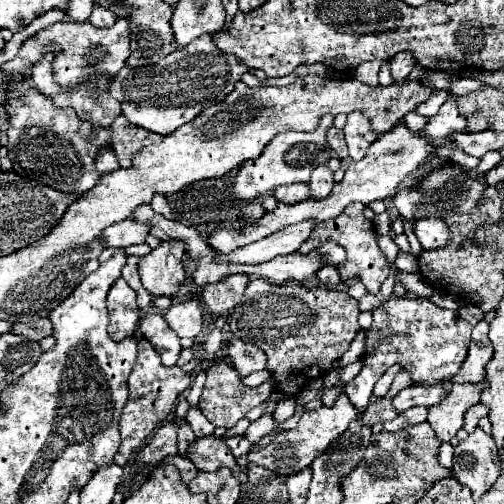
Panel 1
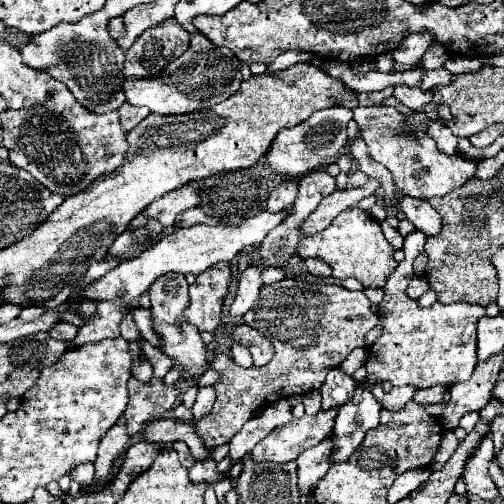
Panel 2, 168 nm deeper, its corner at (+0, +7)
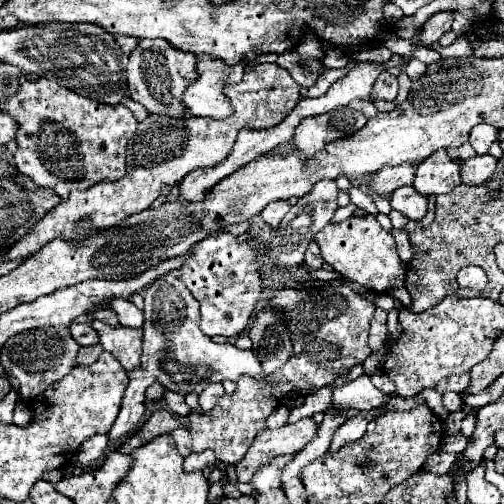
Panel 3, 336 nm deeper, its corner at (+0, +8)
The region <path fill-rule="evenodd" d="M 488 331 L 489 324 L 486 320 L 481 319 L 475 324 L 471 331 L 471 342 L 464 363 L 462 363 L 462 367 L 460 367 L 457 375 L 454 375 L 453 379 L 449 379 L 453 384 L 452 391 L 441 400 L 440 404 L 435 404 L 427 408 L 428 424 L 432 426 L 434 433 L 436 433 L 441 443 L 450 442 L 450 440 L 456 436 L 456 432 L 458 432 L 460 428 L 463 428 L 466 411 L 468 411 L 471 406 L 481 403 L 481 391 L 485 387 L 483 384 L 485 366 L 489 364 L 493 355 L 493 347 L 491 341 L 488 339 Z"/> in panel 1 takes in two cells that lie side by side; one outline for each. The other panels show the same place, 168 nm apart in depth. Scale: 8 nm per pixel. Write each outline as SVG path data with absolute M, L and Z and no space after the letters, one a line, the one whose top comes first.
M481 319L471 331L471 342L469 344L467 356L462 363L462 367L449 379L454 384L483 383L485 376L485 366L493 355L493 347L488 339L489 324Z
M465 383L452 385L452 391L441 400L440 404L435 404L427 408L427 421L432 426L434 433L438 437L438 440L442 443L450 442L455 436L456 432L463 428L464 415L466 411L475 406L475 404L481 403L481 391L485 385L483 383Z

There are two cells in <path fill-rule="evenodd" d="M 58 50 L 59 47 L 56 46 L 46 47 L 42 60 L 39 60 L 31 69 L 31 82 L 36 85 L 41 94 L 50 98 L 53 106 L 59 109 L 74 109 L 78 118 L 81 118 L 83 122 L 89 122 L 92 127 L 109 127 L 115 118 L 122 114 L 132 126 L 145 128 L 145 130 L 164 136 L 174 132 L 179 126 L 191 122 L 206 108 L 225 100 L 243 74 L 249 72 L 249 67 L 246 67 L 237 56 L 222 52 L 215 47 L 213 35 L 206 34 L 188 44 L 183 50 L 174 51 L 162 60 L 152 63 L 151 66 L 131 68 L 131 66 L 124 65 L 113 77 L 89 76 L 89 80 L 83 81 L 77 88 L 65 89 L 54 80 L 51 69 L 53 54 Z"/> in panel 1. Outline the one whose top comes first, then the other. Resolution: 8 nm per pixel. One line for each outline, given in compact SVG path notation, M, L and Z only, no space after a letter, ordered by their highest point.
M206 34L151 66L131 68L124 65L111 77L109 91L132 126L165 136L194 120L206 108L225 100L245 72L249 72L249 67L237 56L215 47L213 35Z
M48 46L45 49L42 60L39 60L35 66L31 69L32 80L31 82L36 85L38 91L44 96L50 98L53 102L53 106L59 109L74 109L77 112L78 118L81 118L83 122L89 122L92 127L109 127L115 118L121 114L121 105L109 91L109 82L111 77L106 75L89 76L88 81L83 81L74 89L65 89L61 85L57 84L54 80L51 63L53 63L53 54L59 50L59 47Z

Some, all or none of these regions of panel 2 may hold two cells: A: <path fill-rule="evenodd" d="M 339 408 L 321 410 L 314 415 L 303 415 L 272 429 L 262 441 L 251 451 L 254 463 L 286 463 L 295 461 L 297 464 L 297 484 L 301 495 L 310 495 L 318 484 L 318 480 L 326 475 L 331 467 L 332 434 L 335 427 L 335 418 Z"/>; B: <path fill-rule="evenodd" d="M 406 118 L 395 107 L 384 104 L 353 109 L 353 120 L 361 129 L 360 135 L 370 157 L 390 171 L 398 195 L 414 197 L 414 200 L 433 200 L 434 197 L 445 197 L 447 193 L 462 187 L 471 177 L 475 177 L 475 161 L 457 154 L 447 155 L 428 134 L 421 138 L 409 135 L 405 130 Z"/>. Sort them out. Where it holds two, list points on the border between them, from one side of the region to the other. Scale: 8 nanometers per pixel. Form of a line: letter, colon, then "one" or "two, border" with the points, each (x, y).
A: two, border (331, 436), (329, 435), (320, 443), (306, 448), (295, 460)
B: one

